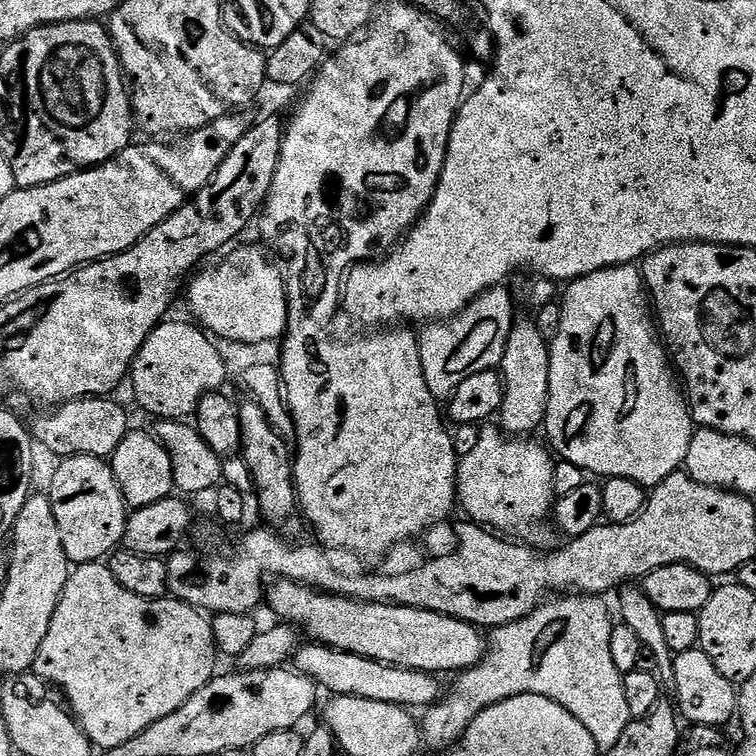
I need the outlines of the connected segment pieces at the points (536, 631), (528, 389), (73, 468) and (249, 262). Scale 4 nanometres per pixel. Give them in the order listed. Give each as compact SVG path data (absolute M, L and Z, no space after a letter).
M564 594L559 598L548 598L534 609L529 616L518 622L510 622L501 628L491 629L490 650L484 653L483 660L473 668L466 668L455 677L456 685L452 693L431 705L422 716L422 734L426 744L432 748L447 750L459 744L466 734L468 723L482 710L502 702L506 698L514 698L518 694L538 694L542 698L550 698L558 702L590 734L598 741L601 749L607 750L618 746L618 738L626 734L626 726L633 721L630 705L626 702L624 689L624 673L614 666L614 658L610 655L610 634L614 627L614 619L608 613L605 601L599 596L583 594Z
M517 319L506 338L506 350L498 369L504 378L504 397L498 413L498 424L503 431L524 438L539 429L548 413L550 398L550 342L538 330L535 319Z
M69 456L57 464L52 489L47 489L46 494L52 500L54 518L58 518L62 550L66 550L69 565L95 564L111 557L124 543L130 515L111 463L98 456Z
M263 247L235 248L227 253L229 256L221 264L216 264L205 272L197 271L191 277L193 280L188 288L188 300L192 303L193 314L197 316L195 319L199 327L207 330L213 337L221 336L236 344L279 341L288 328L285 273L281 269L280 273L268 261L269 253Z

